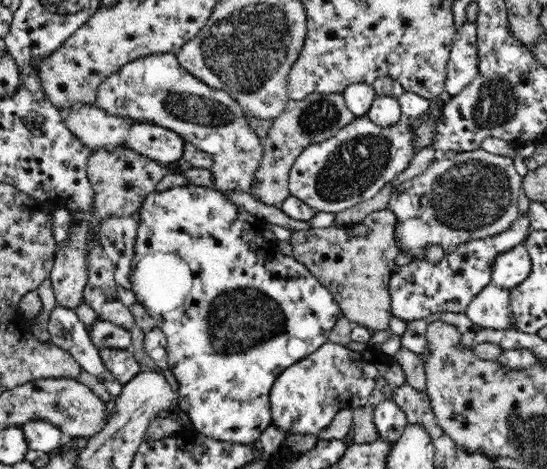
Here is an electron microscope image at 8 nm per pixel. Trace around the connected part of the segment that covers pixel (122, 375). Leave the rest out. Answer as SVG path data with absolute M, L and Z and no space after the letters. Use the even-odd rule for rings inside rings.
M104 348L100 356L111 372L112 378L119 383L129 383L135 375L141 372L141 365L135 358L132 349Z

